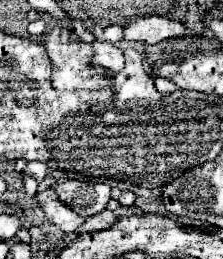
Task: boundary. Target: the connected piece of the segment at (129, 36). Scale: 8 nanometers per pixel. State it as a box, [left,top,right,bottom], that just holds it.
[124,17,186,45]

